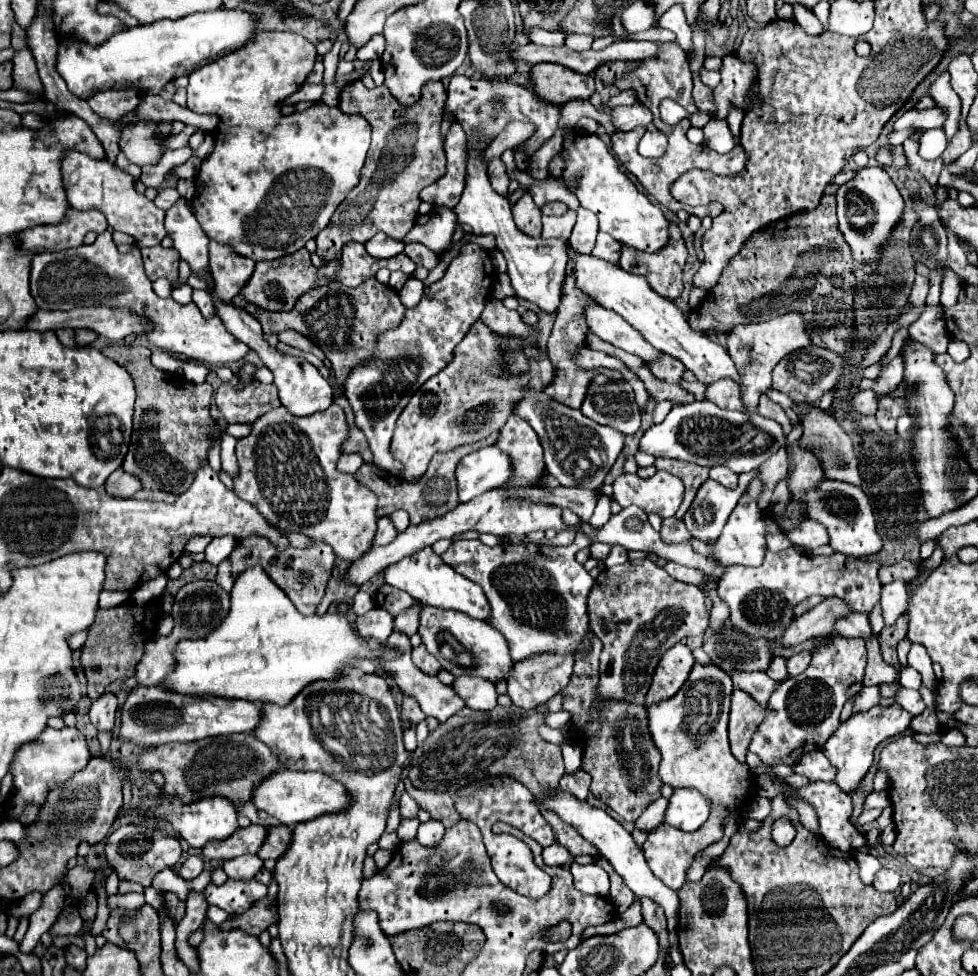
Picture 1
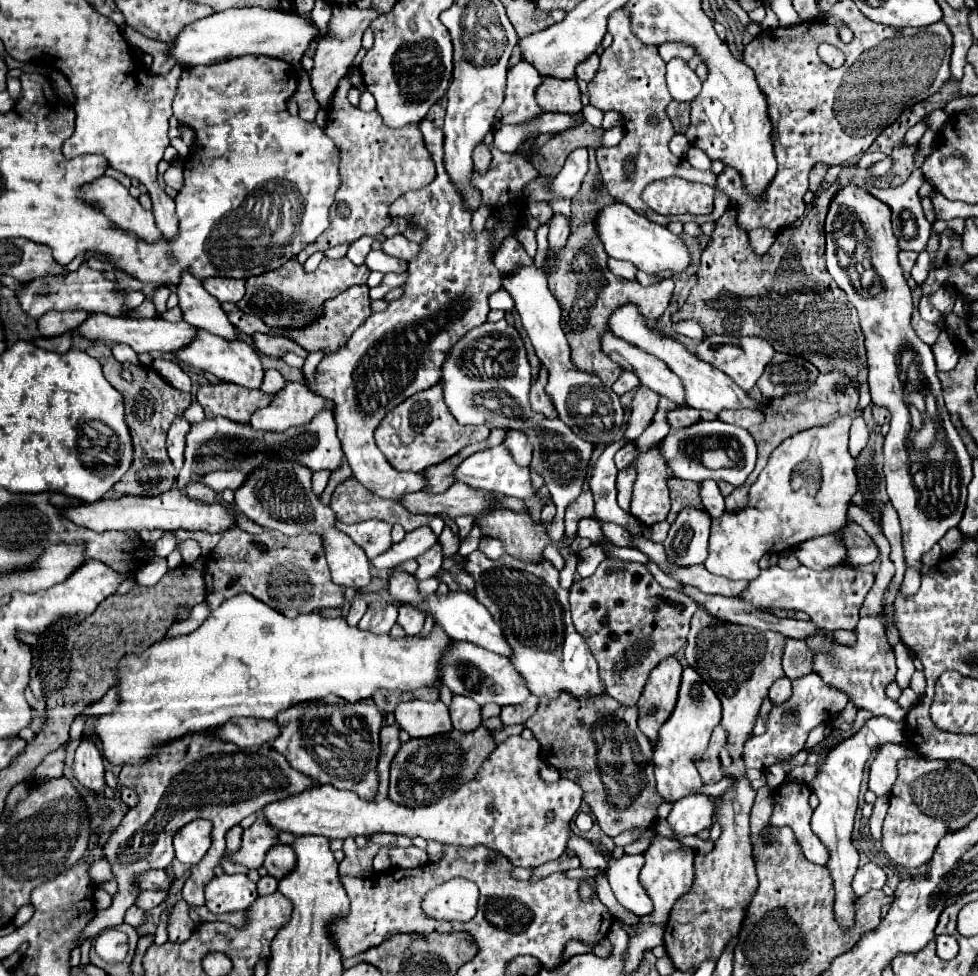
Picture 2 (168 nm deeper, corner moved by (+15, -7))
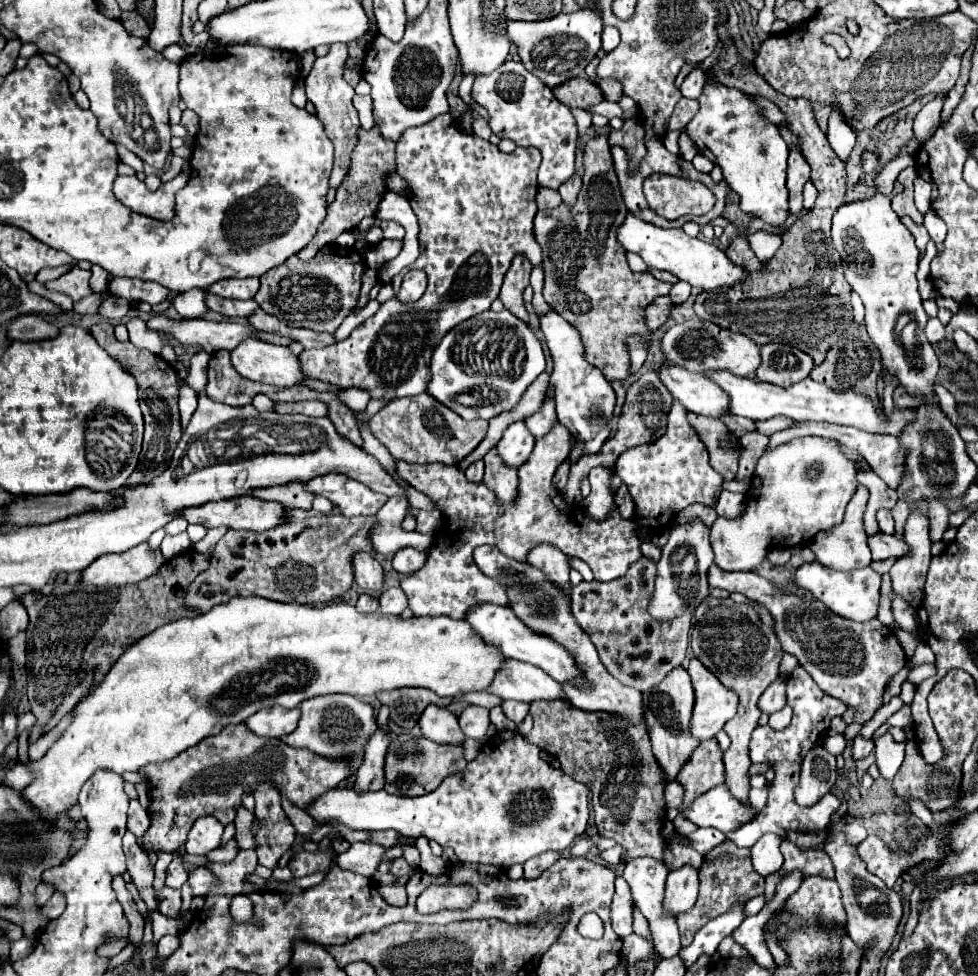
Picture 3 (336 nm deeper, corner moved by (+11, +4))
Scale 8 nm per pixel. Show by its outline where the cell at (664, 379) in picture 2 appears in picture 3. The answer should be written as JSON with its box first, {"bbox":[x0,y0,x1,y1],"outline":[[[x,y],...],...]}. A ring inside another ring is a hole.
{"bbox":[658,366,730,418],"outline":[[[662,366],[658,370],[658,376],[670,394],[680,400],[680,404],[690,412],[712,418],[730,414],[728,394],[724,394],[724,390],[720,390],[720,386],[716,386],[716,382],[704,374],[688,372],[680,366]]]}

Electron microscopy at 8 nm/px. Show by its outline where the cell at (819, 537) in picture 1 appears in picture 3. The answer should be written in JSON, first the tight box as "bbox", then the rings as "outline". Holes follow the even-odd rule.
{"bbox":[808,486,872,570],"outline":[[[858,486],[848,508],[846,508],[846,516],[844,522],[840,526],[834,526],[832,530],[824,530],[820,534],[816,534],[816,538],[808,544],[812,548],[812,552],[816,554],[816,558],[834,570],[854,570],[854,568],[866,568],[872,562],[870,556],[870,548],[868,548],[868,538],[864,532],[864,512],[866,512],[866,502],[868,502],[868,488],[866,486]]]}

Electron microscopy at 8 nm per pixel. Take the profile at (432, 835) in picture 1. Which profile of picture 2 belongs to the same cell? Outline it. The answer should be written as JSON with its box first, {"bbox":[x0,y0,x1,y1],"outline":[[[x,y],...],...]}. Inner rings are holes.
{"bbox":[390,845,428,869],"outline":[[[416,845],[394,847],[390,851],[390,861],[392,861],[392,867],[412,869],[412,867],[420,867],[420,865],[428,863],[428,853]]]}

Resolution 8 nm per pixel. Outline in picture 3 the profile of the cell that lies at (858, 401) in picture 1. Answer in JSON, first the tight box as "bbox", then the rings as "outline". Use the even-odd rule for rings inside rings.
{"bbox":[710,436,856,572],"outline":[[[804,436],[764,452],[746,496],[746,510],[734,520],[718,518],[710,528],[714,564],[726,572],[752,570],[772,544],[808,544],[818,532],[842,522],[856,486],[856,466],[840,452],[836,440]]]}

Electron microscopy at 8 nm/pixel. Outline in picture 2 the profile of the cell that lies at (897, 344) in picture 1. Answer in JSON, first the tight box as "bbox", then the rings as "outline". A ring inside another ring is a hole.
{"bbox":[912,289,940,345],"outline":[[[916,289],[912,294],[913,298],[913,313],[912,313],[912,327],[916,331],[916,335],[926,343],[926,345],[932,345],[934,339],[940,335],[940,327],[938,325],[932,325],[932,323],[926,323],[922,317],[920,317],[918,305],[920,299],[920,290]]]}

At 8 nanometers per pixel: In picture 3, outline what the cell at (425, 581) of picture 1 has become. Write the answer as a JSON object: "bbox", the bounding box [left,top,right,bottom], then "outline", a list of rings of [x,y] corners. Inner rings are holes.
{"bbox":[466,604,588,688],"outline":[[[476,604],[468,612],[466,620],[482,636],[484,642],[500,648],[506,658],[514,658],[514,660],[538,666],[560,684],[572,684],[572,686],[578,686],[578,688],[586,688],[588,680],[584,678],[584,672],[582,672],[580,664],[576,662],[576,658],[572,658],[572,654],[564,646],[560,646],[558,642],[554,642],[546,634],[530,630],[524,622],[520,622],[520,618],[516,618],[516,614],[510,608],[490,606],[490,604],[482,604],[482,606]]]}

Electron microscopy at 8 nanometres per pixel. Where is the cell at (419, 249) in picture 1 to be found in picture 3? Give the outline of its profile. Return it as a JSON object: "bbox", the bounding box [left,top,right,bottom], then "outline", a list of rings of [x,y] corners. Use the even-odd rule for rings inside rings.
{"bbox":[380,222,404,238],"outline":[[[380,222],[380,228],[384,230],[384,238],[404,238],[404,228],[396,222]]]}

